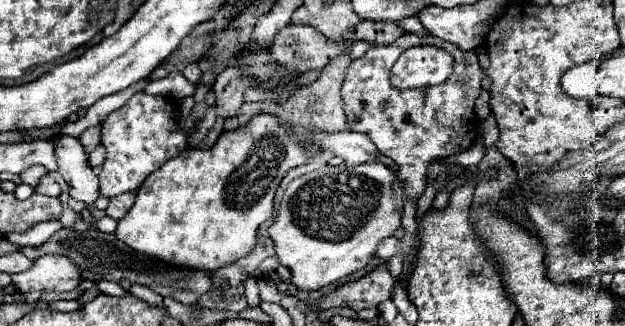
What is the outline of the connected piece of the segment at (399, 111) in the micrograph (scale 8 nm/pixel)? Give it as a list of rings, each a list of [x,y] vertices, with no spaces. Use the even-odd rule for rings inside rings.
[[[404,33],[390,45],[374,45],[366,51],[364,57],[352,61],[346,73],[346,81],[342,85],[342,99],[346,119],[352,131],[368,135],[378,151],[390,157],[398,165],[398,179],[404,189],[404,211],[402,211],[402,249],[388,259],[388,271],[394,281],[400,281],[402,267],[406,257],[414,251],[418,229],[416,229],[416,209],[418,199],[426,189],[426,169],[438,157],[450,157],[466,151],[478,133],[478,117],[474,111],[474,103],[482,89],[484,69],[478,63],[478,55],[474,51],[462,51],[454,43],[446,43],[434,35],[418,35]],[[414,45],[436,45],[446,49],[454,57],[454,73],[440,85],[398,91],[390,85],[390,67],[396,63],[398,55]]]

